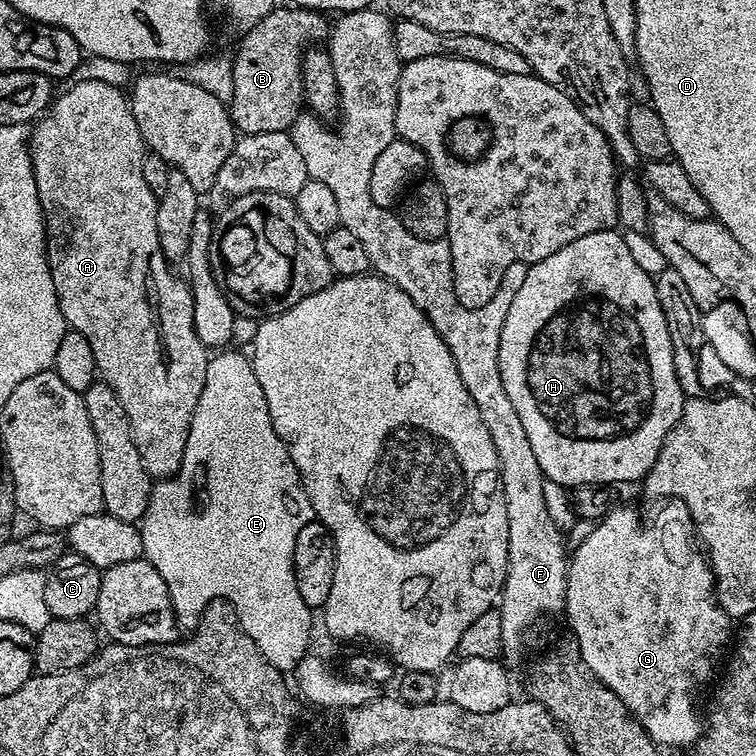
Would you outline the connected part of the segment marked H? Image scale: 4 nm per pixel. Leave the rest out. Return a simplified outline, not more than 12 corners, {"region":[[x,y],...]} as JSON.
{"region":[[613,230],[529,264],[498,346],[538,466],[643,481],[686,403]]}

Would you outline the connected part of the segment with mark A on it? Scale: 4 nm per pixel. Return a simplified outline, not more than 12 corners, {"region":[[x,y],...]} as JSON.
{"region":[[127,95],[30,132],[69,329],[142,466],[180,471],[210,352]]}

